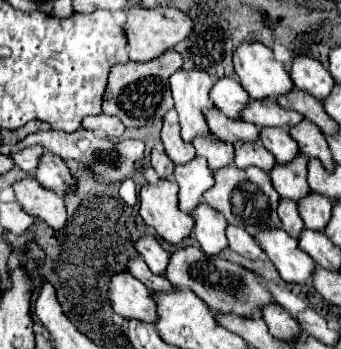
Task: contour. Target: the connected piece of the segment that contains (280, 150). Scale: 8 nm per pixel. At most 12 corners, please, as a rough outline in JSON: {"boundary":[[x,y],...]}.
{"boundary":[[262,128],[260,142],[278,164],[300,154],[288,130]]}

